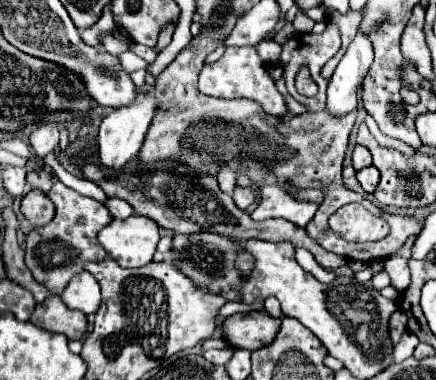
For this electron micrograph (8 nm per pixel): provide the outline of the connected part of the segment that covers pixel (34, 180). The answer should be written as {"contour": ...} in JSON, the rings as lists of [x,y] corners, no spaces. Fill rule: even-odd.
{"contour":[[[45,166],[41,170],[35,170],[35,172],[29,172],[27,174],[27,184],[29,188],[35,188],[35,190],[41,190],[41,192],[49,192],[51,188],[51,170]]]}

